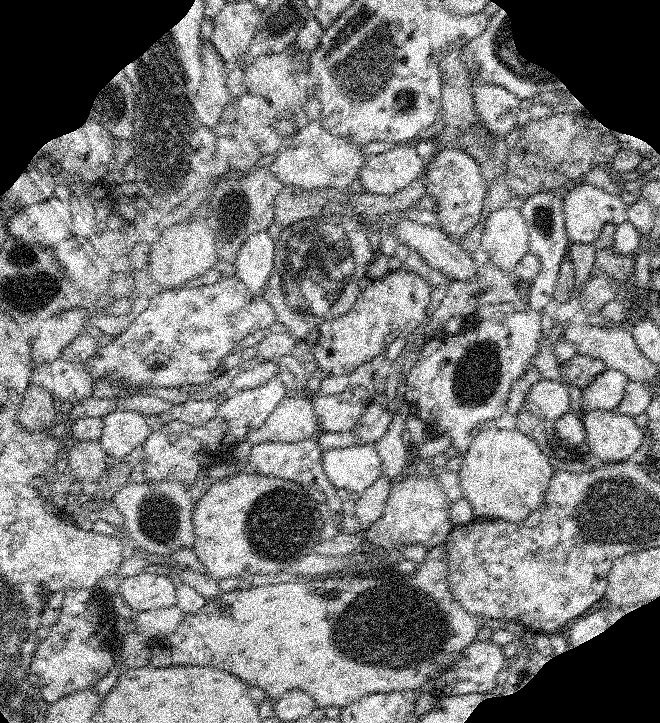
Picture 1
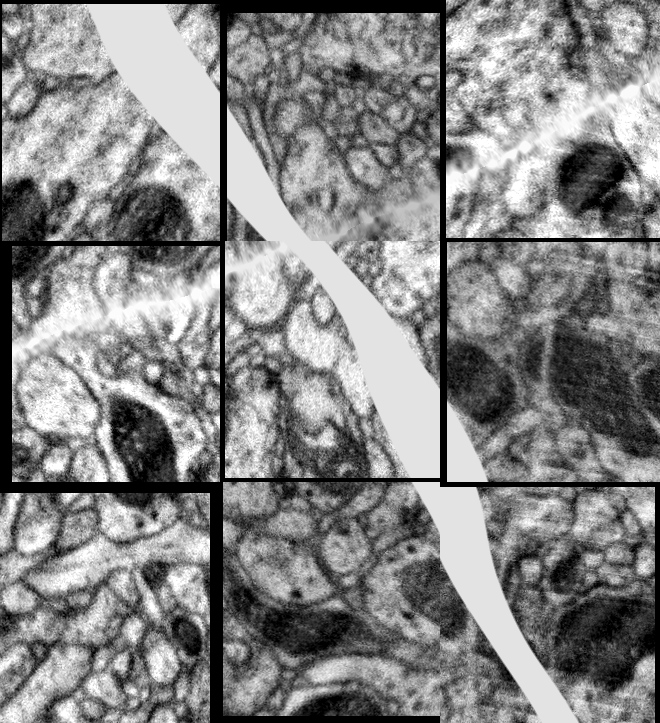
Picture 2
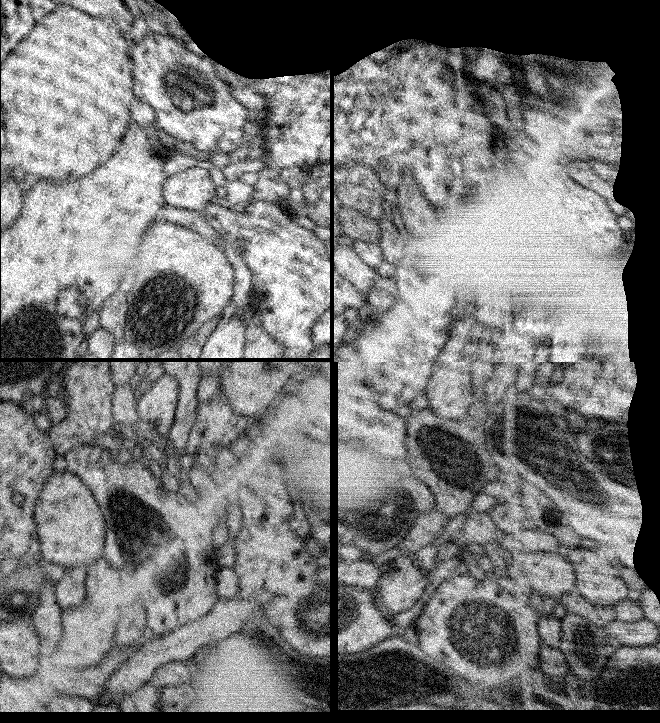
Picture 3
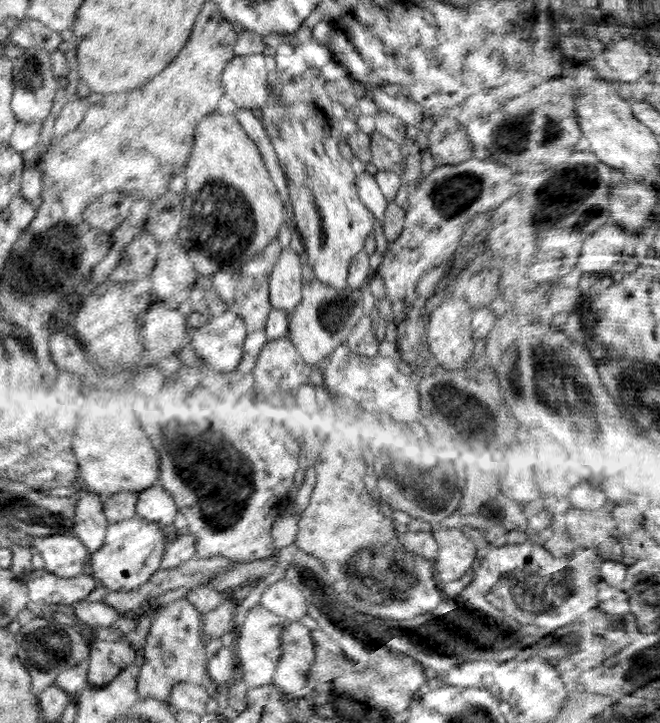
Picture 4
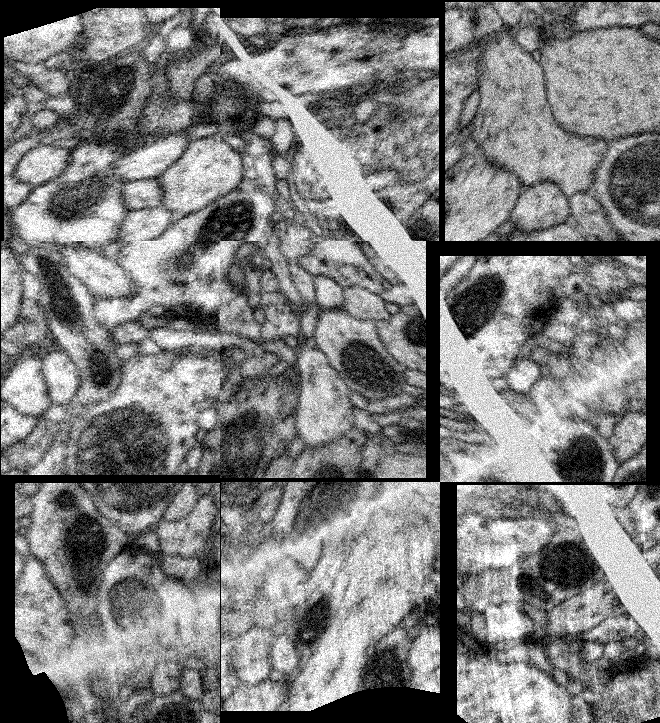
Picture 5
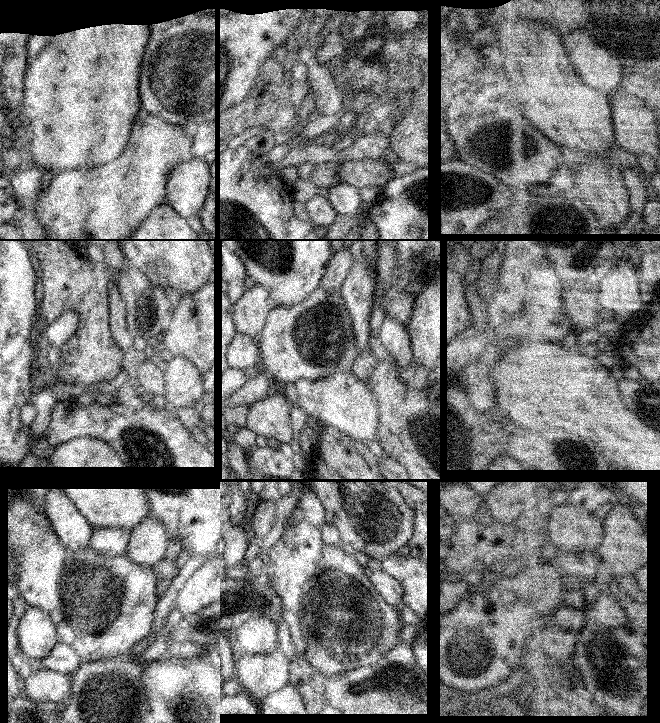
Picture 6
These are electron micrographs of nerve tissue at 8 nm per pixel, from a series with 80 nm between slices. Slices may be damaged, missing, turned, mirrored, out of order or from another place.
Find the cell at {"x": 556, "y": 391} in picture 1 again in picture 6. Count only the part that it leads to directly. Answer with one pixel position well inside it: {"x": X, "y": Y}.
{"x": 148, "y": 544}

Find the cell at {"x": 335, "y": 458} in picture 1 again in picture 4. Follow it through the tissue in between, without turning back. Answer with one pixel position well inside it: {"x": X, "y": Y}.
{"x": 222, "y": 340}

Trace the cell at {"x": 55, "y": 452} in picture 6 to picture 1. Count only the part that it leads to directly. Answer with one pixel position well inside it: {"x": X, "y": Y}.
{"x": 504, "y": 474}

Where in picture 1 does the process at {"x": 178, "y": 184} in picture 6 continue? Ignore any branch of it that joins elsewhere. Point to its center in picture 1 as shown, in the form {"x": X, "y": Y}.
{"x": 143, "y": 591}

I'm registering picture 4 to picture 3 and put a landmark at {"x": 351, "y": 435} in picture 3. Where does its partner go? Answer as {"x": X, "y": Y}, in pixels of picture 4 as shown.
{"x": 380, "y": 402}

